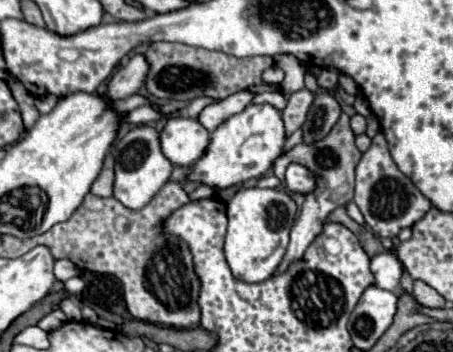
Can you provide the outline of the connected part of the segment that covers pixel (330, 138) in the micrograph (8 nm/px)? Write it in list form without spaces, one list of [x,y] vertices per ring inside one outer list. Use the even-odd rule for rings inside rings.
[[[342,112],[340,120],[334,124],[334,128],[330,130],[330,134],[320,140],[320,142],[312,142],[312,144],[298,144],[294,146],[288,154],[280,156],[274,164],[274,174],[282,180],[284,178],[284,168],[290,164],[290,162],[296,162],[296,164],[302,164],[302,166],[310,166],[310,172],[316,176],[316,188],[312,192],[306,194],[306,200],[304,200],[304,206],[300,210],[300,216],[296,220],[296,224],[292,226],[292,234],[290,234],[290,246],[288,246],[288,252],[282,260],[282,264],[278,266],[278,272],[284,272],[288,268],[290,262],[294,260],[300,260],[304,256],[304,250],[310,246],[310,242],[320,234],[324,222],[326,222],[326,216],[338,208],[338,206],[346,206],[350,200],[352,200],[352,194],[354,194],[354,168],[356,164],[360,162],[360,156],[362,152],[356,148],[354,144],[354,132],[350,128],[350,118],[348,114]]]

